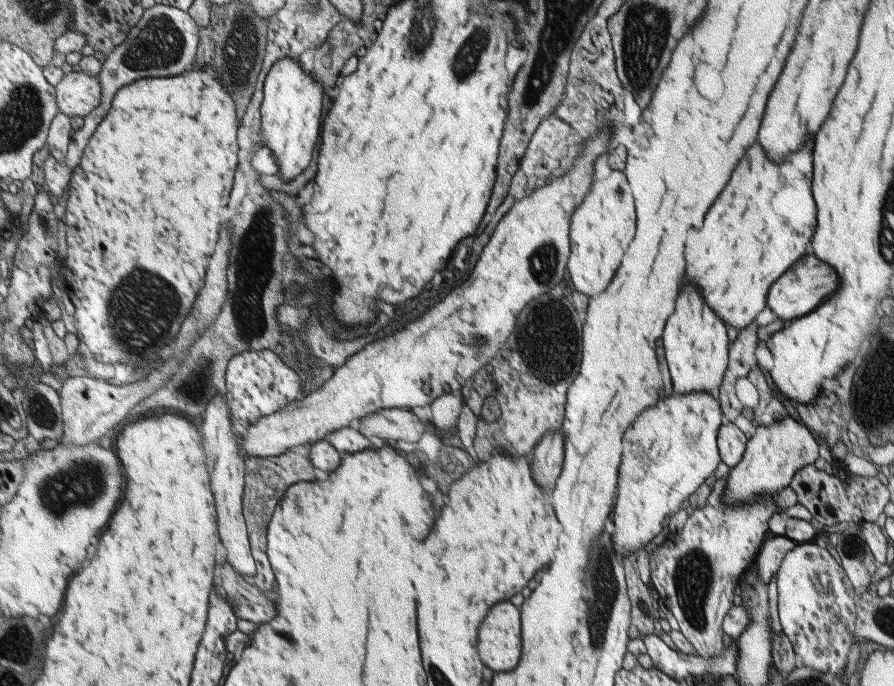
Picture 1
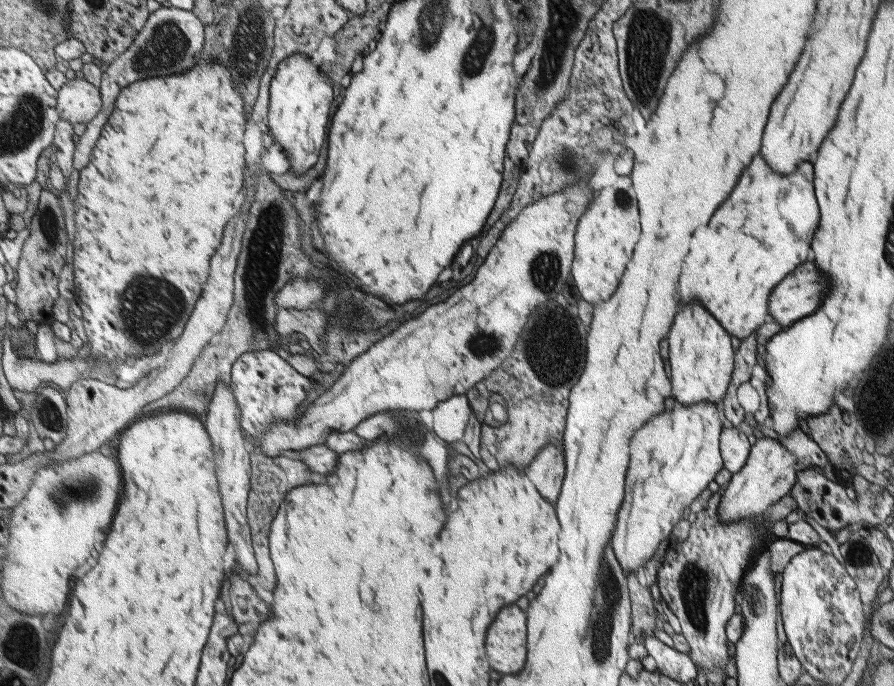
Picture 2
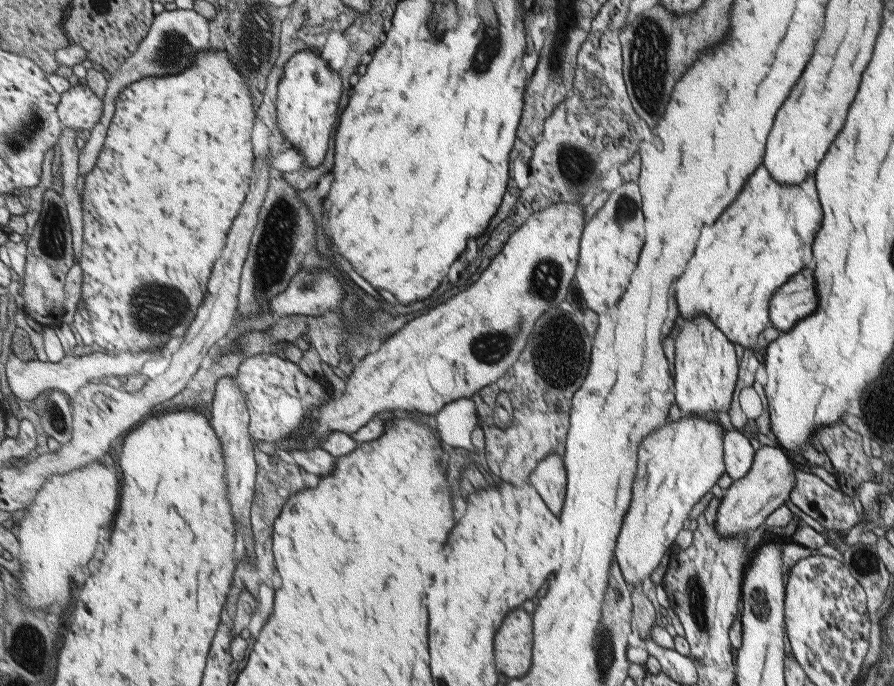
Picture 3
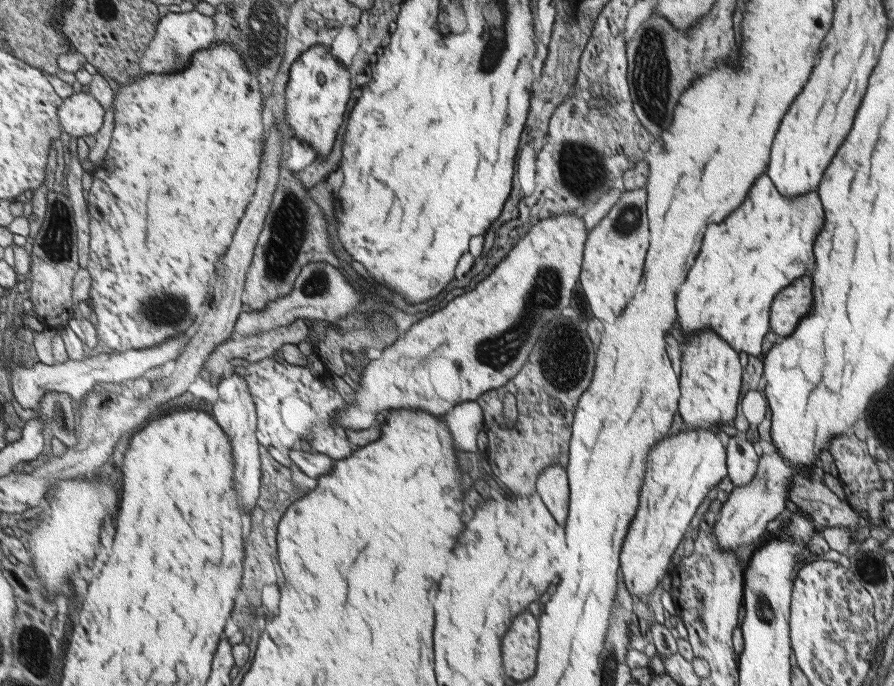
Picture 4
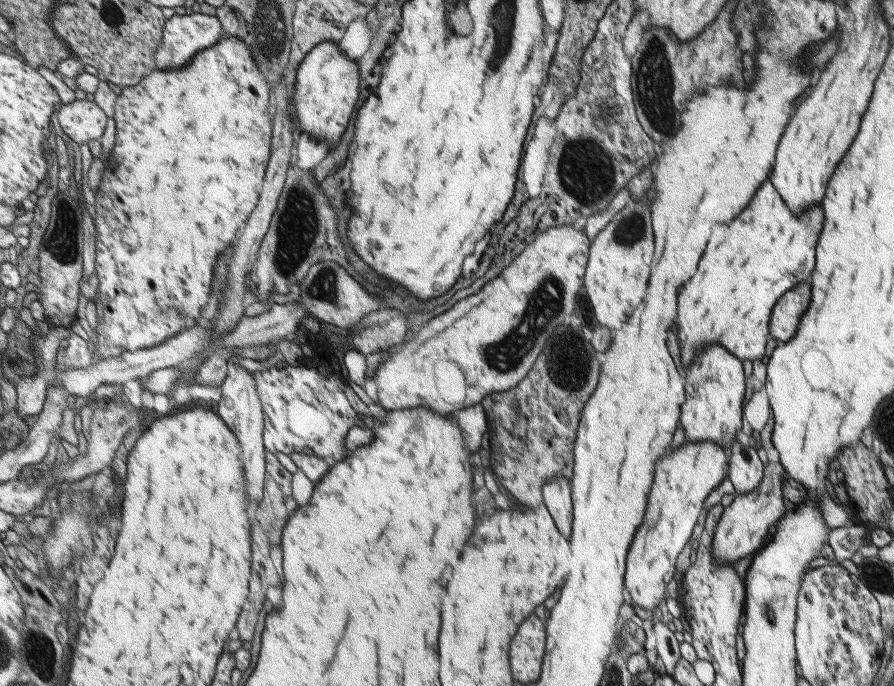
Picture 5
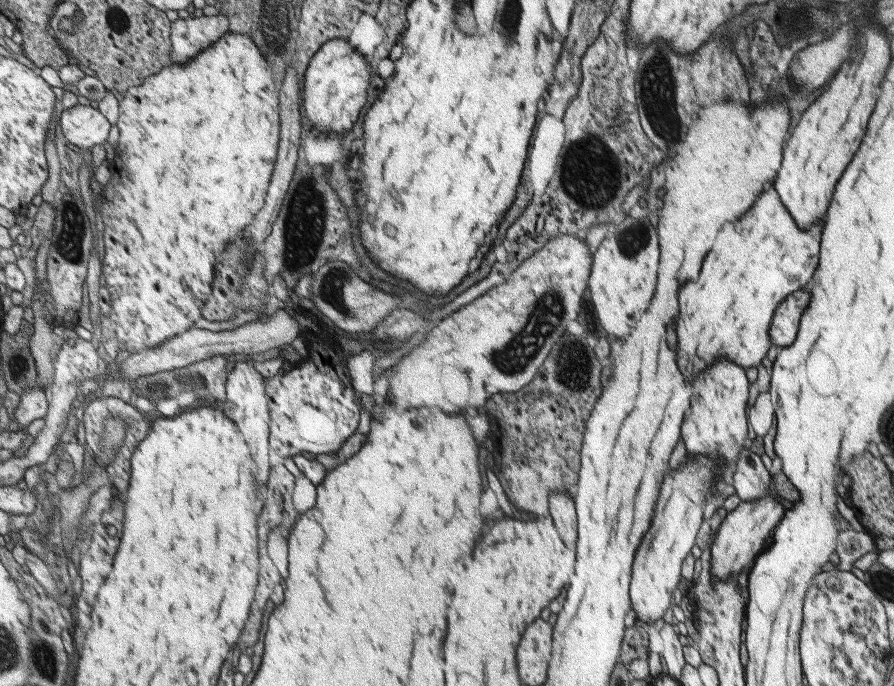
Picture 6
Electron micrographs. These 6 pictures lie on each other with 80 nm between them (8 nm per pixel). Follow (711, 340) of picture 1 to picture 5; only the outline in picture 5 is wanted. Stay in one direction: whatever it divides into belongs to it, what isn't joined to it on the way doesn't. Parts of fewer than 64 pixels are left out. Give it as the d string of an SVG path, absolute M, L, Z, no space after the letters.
M708 344L700 352L695 352L690 365L685 368L685 402L680 406L679 424L686 442L708 440L729 448L741 428L741 406L745 380L741 361L718 344Z

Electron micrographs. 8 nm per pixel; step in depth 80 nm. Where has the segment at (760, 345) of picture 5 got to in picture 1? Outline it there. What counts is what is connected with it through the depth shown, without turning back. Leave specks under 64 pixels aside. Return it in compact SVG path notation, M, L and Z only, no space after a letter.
M808 136L799 150L790 152L780 163L775 164L765 155L763 147L758 144L753 146L753 150L749 150L749 158L737 166L737 174L733 174L733 186L725 190L725 198L721 198L721 202L709 210L705 226L702 222L701 228L687 232L683 250L685 268L683 276L679 277L679 289L684 284L694 287L711 311L736 330L754 322L755 316L765 307L766 294L771 284L789 266L804 257L811 245L817 213L815 198L810 190L811 144L811 136Z

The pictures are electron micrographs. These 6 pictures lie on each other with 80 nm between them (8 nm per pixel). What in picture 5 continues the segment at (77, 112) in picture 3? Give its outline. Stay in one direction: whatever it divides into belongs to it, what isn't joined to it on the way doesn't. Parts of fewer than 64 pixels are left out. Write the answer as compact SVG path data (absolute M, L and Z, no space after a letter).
M76 100L62 105L57 117L64 133L79 145L101 140L108 128L107 113L95 100Z

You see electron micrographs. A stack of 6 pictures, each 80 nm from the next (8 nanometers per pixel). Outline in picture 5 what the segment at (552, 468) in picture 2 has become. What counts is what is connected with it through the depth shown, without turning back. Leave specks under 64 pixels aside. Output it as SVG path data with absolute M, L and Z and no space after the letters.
M556 474L542 484L541 494L542 504L555 520L557 531L568 540L571 535L572 514L569 480L561 474Z

